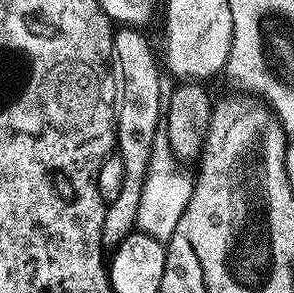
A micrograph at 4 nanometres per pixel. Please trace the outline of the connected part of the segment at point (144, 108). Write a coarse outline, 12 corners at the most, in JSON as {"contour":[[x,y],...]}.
{"contour":[[135,27],[113,33],[121,86],[115,118],[125,163],[103,243],[136,232],[138,203],[165,113],[156,46]]}

